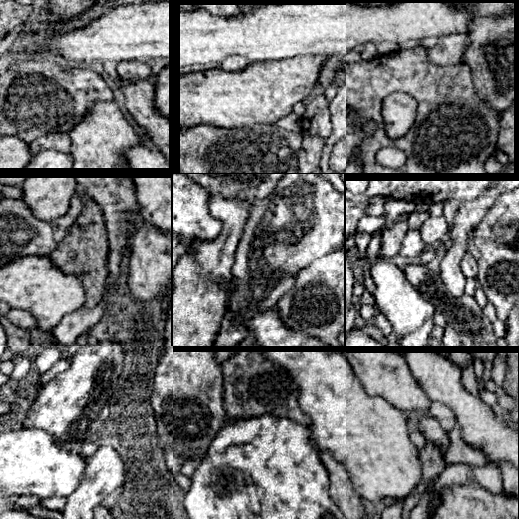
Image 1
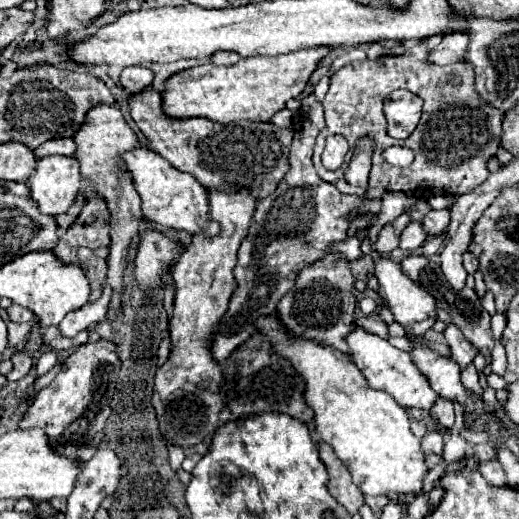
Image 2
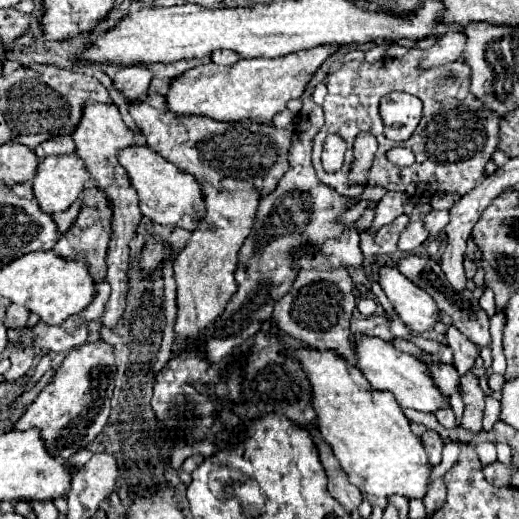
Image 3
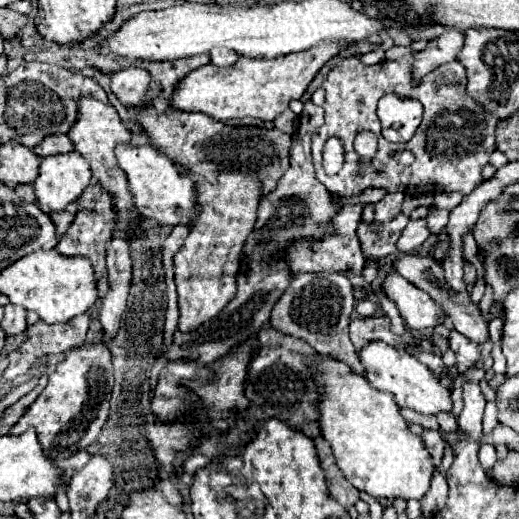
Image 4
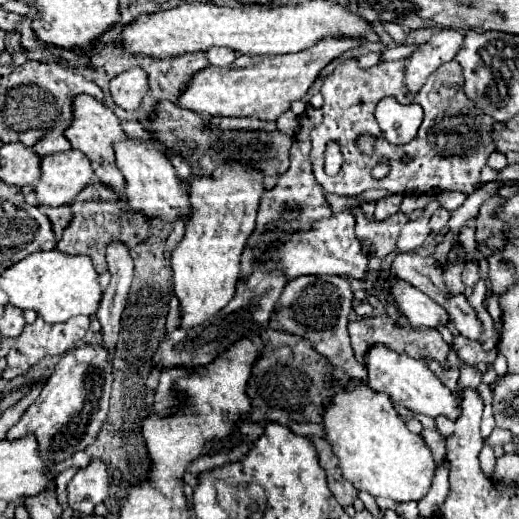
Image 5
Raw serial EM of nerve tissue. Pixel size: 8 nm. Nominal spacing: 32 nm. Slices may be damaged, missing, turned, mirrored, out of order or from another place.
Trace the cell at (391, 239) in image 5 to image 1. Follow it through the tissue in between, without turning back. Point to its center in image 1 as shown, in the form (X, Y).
(392, 239)

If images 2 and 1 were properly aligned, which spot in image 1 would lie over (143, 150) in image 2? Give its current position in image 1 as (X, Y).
(138, 144)

